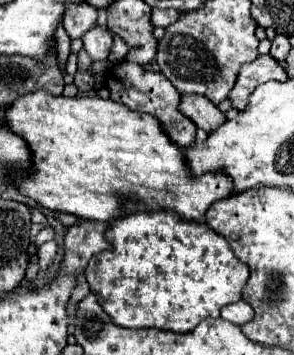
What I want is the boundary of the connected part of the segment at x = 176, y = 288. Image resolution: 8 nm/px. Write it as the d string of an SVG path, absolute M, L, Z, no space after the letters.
M166 210L132 212L116 218L108 228L106 238L110 240L112 250L100 252L88 262L86 282L90 284L90 292L98 294L98 302L116 326L158 328L186 334L208 316L218 318L222 306L242 298L242 288L248 280L248 266L234 256L228 240L214 232L206 222L182 220Z

